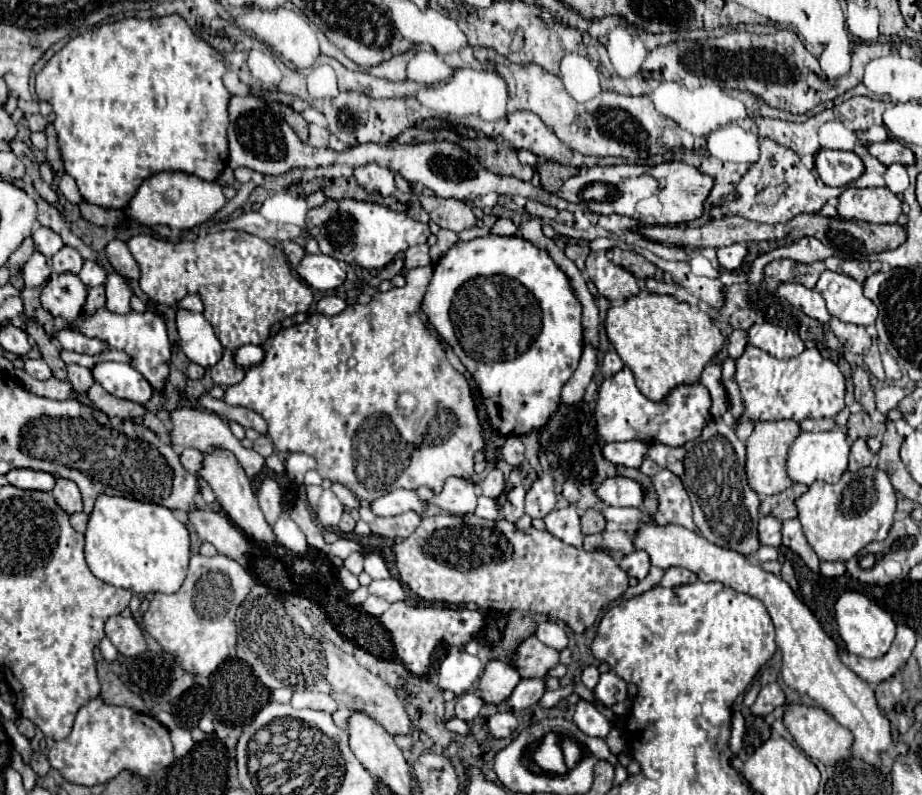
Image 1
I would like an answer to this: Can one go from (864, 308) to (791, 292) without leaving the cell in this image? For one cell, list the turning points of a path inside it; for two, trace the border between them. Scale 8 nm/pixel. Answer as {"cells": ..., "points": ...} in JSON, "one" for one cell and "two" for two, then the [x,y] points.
{"cells":"two","points":[[814,289],[825,299],[827,310],[832,317]]}

